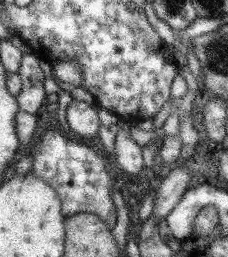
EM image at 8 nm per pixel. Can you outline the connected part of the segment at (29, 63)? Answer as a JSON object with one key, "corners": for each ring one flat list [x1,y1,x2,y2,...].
{"corners":[[32,53,22,55,16,73,21,80,21,92,17,94,16,103,23,112,34,115,41,104,45,103,43,81,45,76,37,65,37,56]]}

